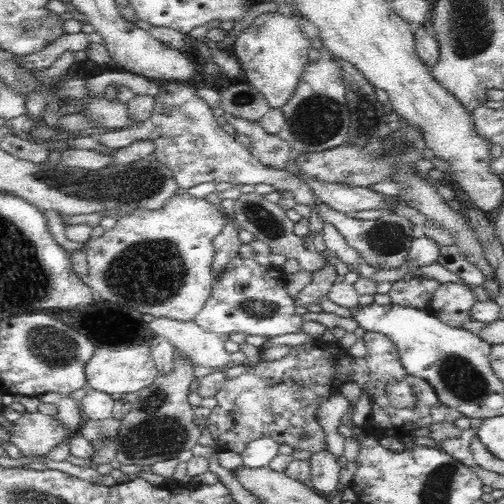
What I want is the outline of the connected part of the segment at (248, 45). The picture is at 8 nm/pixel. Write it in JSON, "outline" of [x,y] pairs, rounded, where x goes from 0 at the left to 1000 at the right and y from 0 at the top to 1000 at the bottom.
{"outline":[[[518,28],[512,34],[508,34],[500,46],[480,62],[476,71],[468,77],[468,83],[464,85],[464,109],[472,113],[472,121],[476,125],[476,135],[480,139],[478,159],[492,165],[500,175],[506,175],[516,187],[522,187],[528,194],[528,200],[532,202],[532,208],[538,210],[540,216],[560,216],[563,208],[571,204],[571,198],[579,196],[579,187],[583,179],[587,179],[587,167],[595,163],[595,151],[597,145],[603,143],[603,135],[607,135],[607,127],[611,127],[611,103],[615,103],[615,87],[617,79],[599,65],[599,60],[595,58],[595,52],[591,52],[591,44],[587,44],[587,38],[591,36],[579,36],[579,30],[575,30],[575,36],[571,32],[560,32],[560,28]]]}

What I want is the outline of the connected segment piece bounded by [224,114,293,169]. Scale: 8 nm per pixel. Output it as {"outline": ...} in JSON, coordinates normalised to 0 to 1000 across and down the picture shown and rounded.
{"outline":[[[452,226],[448,246],[458,246],[472,264],[484,264],[500,280],[500,308],[536,333],[567,335],[579,317],[579,296],[567,278],[536,268],[512,240],[484,238]]]}

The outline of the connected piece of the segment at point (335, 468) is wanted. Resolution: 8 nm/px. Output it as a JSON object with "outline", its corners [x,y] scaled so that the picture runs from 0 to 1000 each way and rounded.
{"outline":[[[643,891],[619,899],[611,915],[617,921],[619,938],[613,956],[617,966],[627,970],[627,976],[663,980],[667,972],[675,972],[671,948],[675,948],[677,927],[667,915],[667,905]]]}

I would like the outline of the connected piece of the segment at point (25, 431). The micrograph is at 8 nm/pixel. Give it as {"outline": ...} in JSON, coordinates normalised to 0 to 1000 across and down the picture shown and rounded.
{"outline":[[[50,813],[44,825],[26,837],[20,877],[26,877],[48,905],[91,905],[109,885],[125,879],[137,861],[141,859],[111,825],[83,821],[79,815],[60,819]]]}

